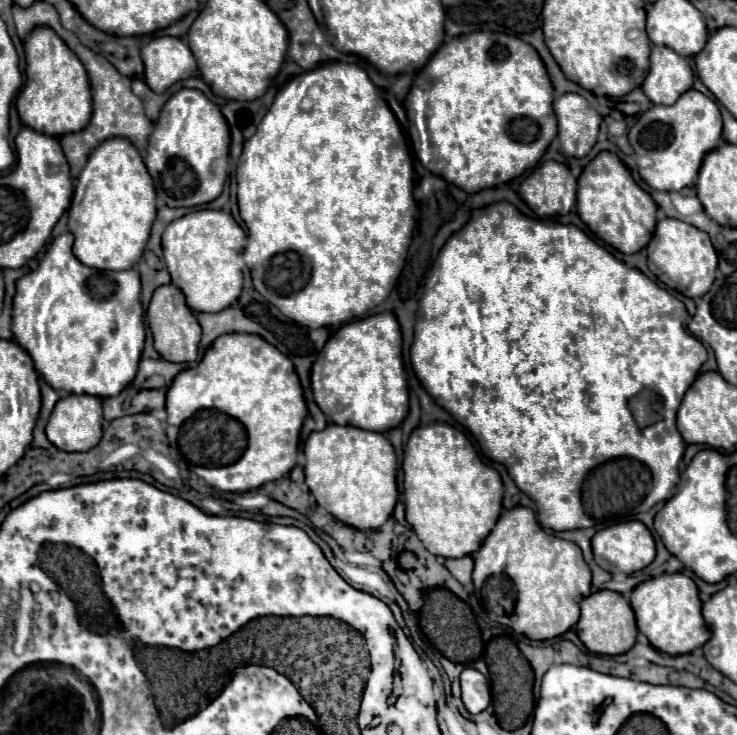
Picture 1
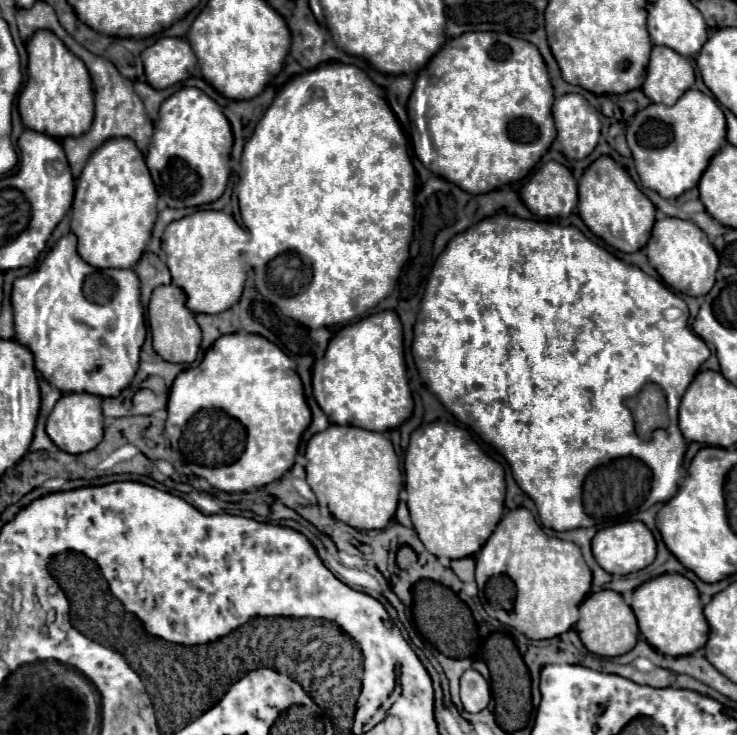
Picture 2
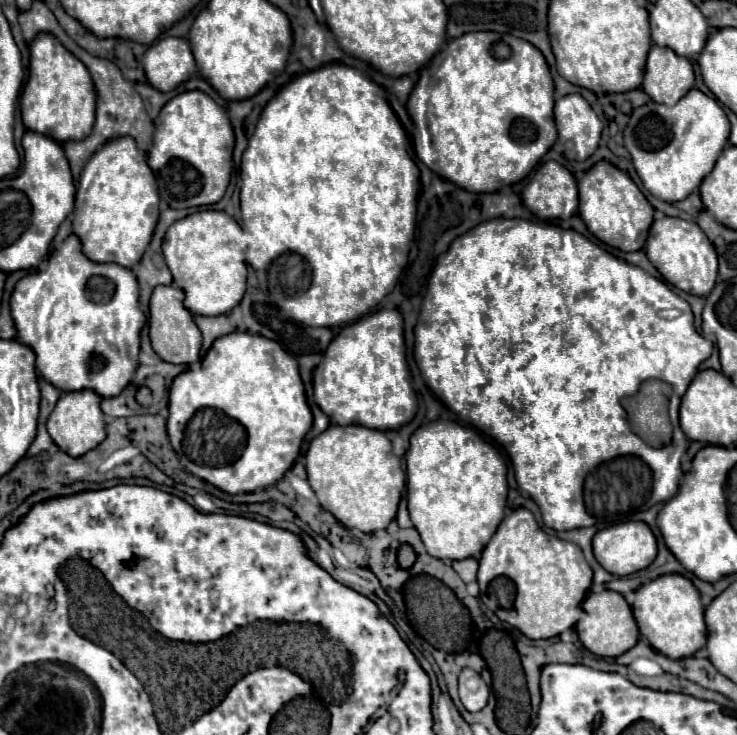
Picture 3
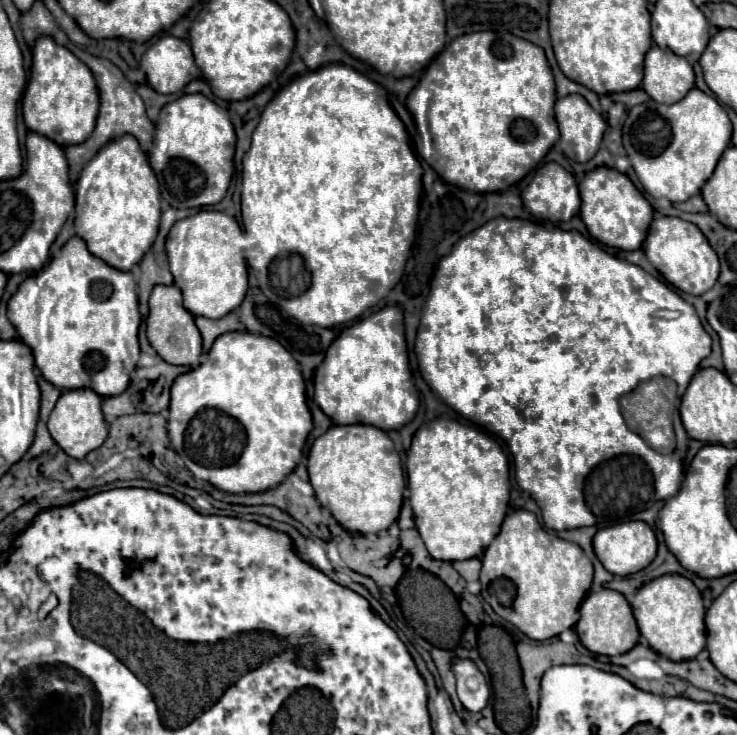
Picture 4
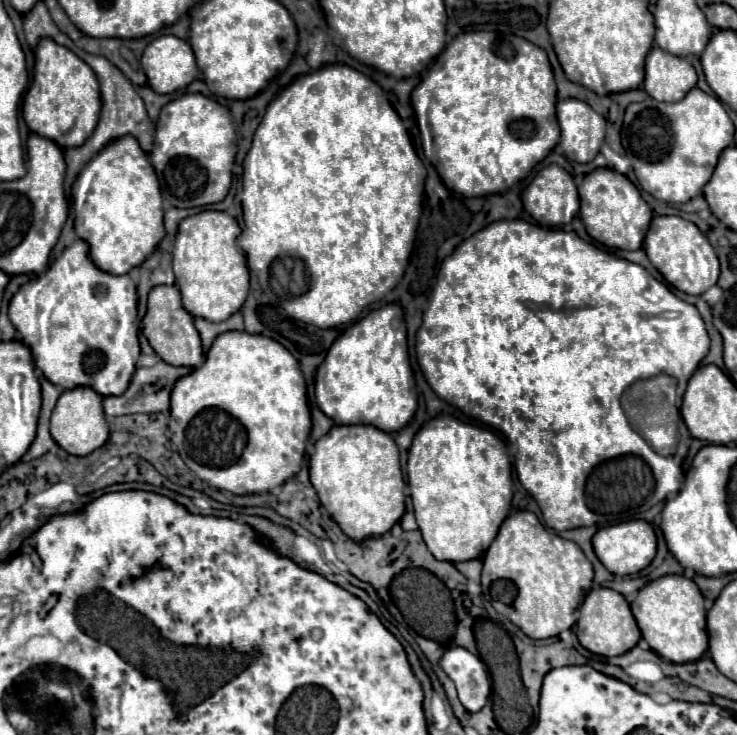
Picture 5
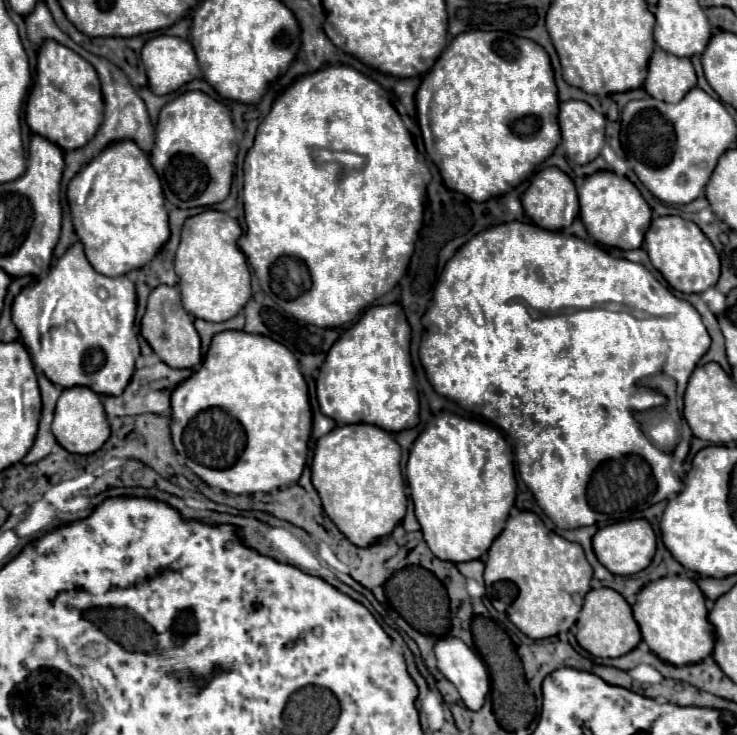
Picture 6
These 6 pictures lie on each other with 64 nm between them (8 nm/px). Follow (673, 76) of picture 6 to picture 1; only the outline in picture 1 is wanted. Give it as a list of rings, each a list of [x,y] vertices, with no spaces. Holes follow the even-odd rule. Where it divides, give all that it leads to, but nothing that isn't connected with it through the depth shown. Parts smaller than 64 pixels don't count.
[[[652,46],[650,72],[642,84],[644,94],[654,104],[674,104],[692,88],[694,74],[686,58],[668,46]]]

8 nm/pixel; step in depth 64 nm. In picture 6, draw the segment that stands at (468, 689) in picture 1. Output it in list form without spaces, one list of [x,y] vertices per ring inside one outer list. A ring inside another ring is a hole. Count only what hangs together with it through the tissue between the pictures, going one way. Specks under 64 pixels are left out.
[[[446,636],[434,644],[436,666],[458,688],[470,710],[480,710],[490,690],[490,678],[484,662],[458,638]]]

